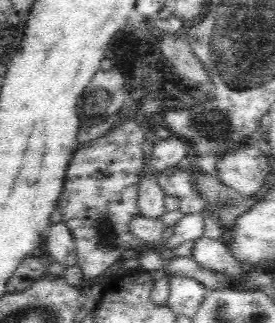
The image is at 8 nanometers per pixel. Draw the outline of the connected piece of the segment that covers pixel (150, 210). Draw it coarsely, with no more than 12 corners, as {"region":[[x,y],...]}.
{"region":[[155,173],[139,184],[140,217],[162,219],[167,197]]}

